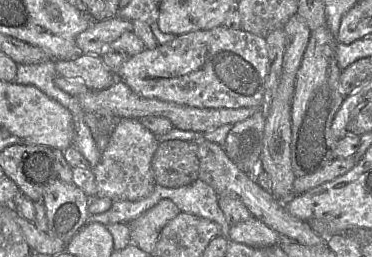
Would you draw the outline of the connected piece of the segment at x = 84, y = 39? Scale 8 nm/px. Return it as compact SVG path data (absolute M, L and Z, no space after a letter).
M117 16L93 21L88 29L77 36L76 44L83 54L100 56L110 43L127 31L133 31L132 22Z

